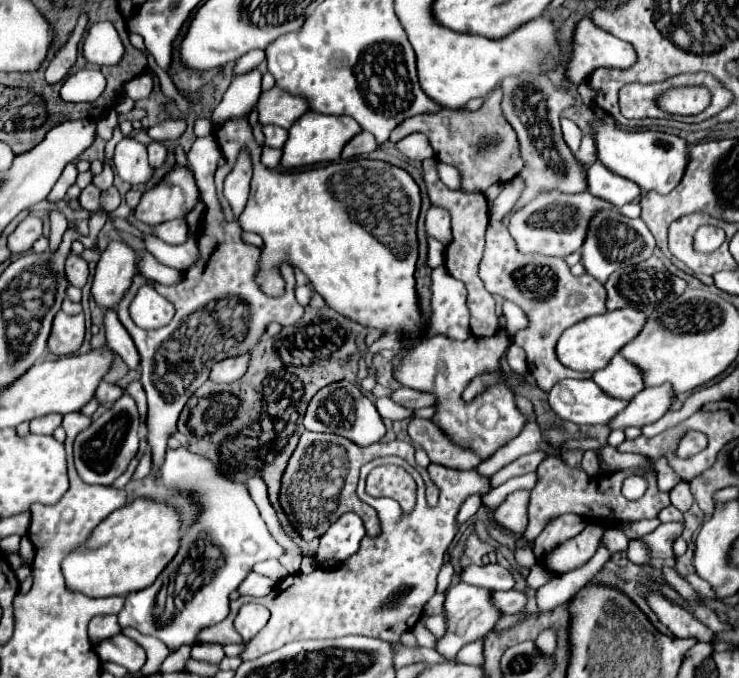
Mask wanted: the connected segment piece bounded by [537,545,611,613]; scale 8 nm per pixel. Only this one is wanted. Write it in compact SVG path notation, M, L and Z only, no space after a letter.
M599 545L597 553L579 569L573 569L569 573L563 573L555 579L551 579L547 585L537 589L537 605L539 605L539 613L551 611L557 605L569 601L579 589L583 589L583 585L587 585L587 581L591 581L595 577L595 573L609 561L611 553Z

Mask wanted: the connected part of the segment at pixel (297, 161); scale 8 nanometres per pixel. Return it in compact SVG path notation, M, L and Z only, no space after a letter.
M309 111L289 129L289 139L283 147L281 165L285 169L297 169L297 167L315 165L315 163L337 161L341 157L343 145L347 145L349 137L355 137L355 133L359 133L359 131L361 131L361 125L353 117L323 115L323 113L317 113L317 111Z

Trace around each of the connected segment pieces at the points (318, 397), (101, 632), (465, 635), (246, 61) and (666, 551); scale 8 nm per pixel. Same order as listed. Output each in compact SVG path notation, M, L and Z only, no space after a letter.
M337 381L319 389L319 393L315 393L315 397L309 401L303 425L307 431L335 433L347 437L361 447L381 441L387 431L375 405L361 393L361 389L353 381Z
M98 615L93 617L91 623L89 623L89 637L91 637L93 645L103 641L105 637L119 633L119 631L121 631L121 627L116 615Z
M459 583L449 589L447 599L445 599L445 613L449 617L449 631L437 643L437 651L441 655L455 657L463 645L485 637L493 629L493 625L501 619L501 611L493 605L491 593L493 593L491 589L479 589L479 587L473 587L467 583Z
M249 51L249 53L245 53L243 57L237 59L235 75L241 75L241 73L247 73L247 71L255 69L263 59L265 59L265 53L263 51Z
M661 523L651 535L641 537L639 541L645 543L649 549L651 559L673 559L673 543L683 533L683 523Z

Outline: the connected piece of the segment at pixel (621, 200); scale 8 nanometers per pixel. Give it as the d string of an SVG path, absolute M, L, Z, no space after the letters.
M595 161L589 171L587 171L587 183L589 183L589 191L609 203L613 203L615 207L623 207L625 203L635 201L641 195L641 187L635 185L633 181L611 173L605 165L601 165L601 161Z

